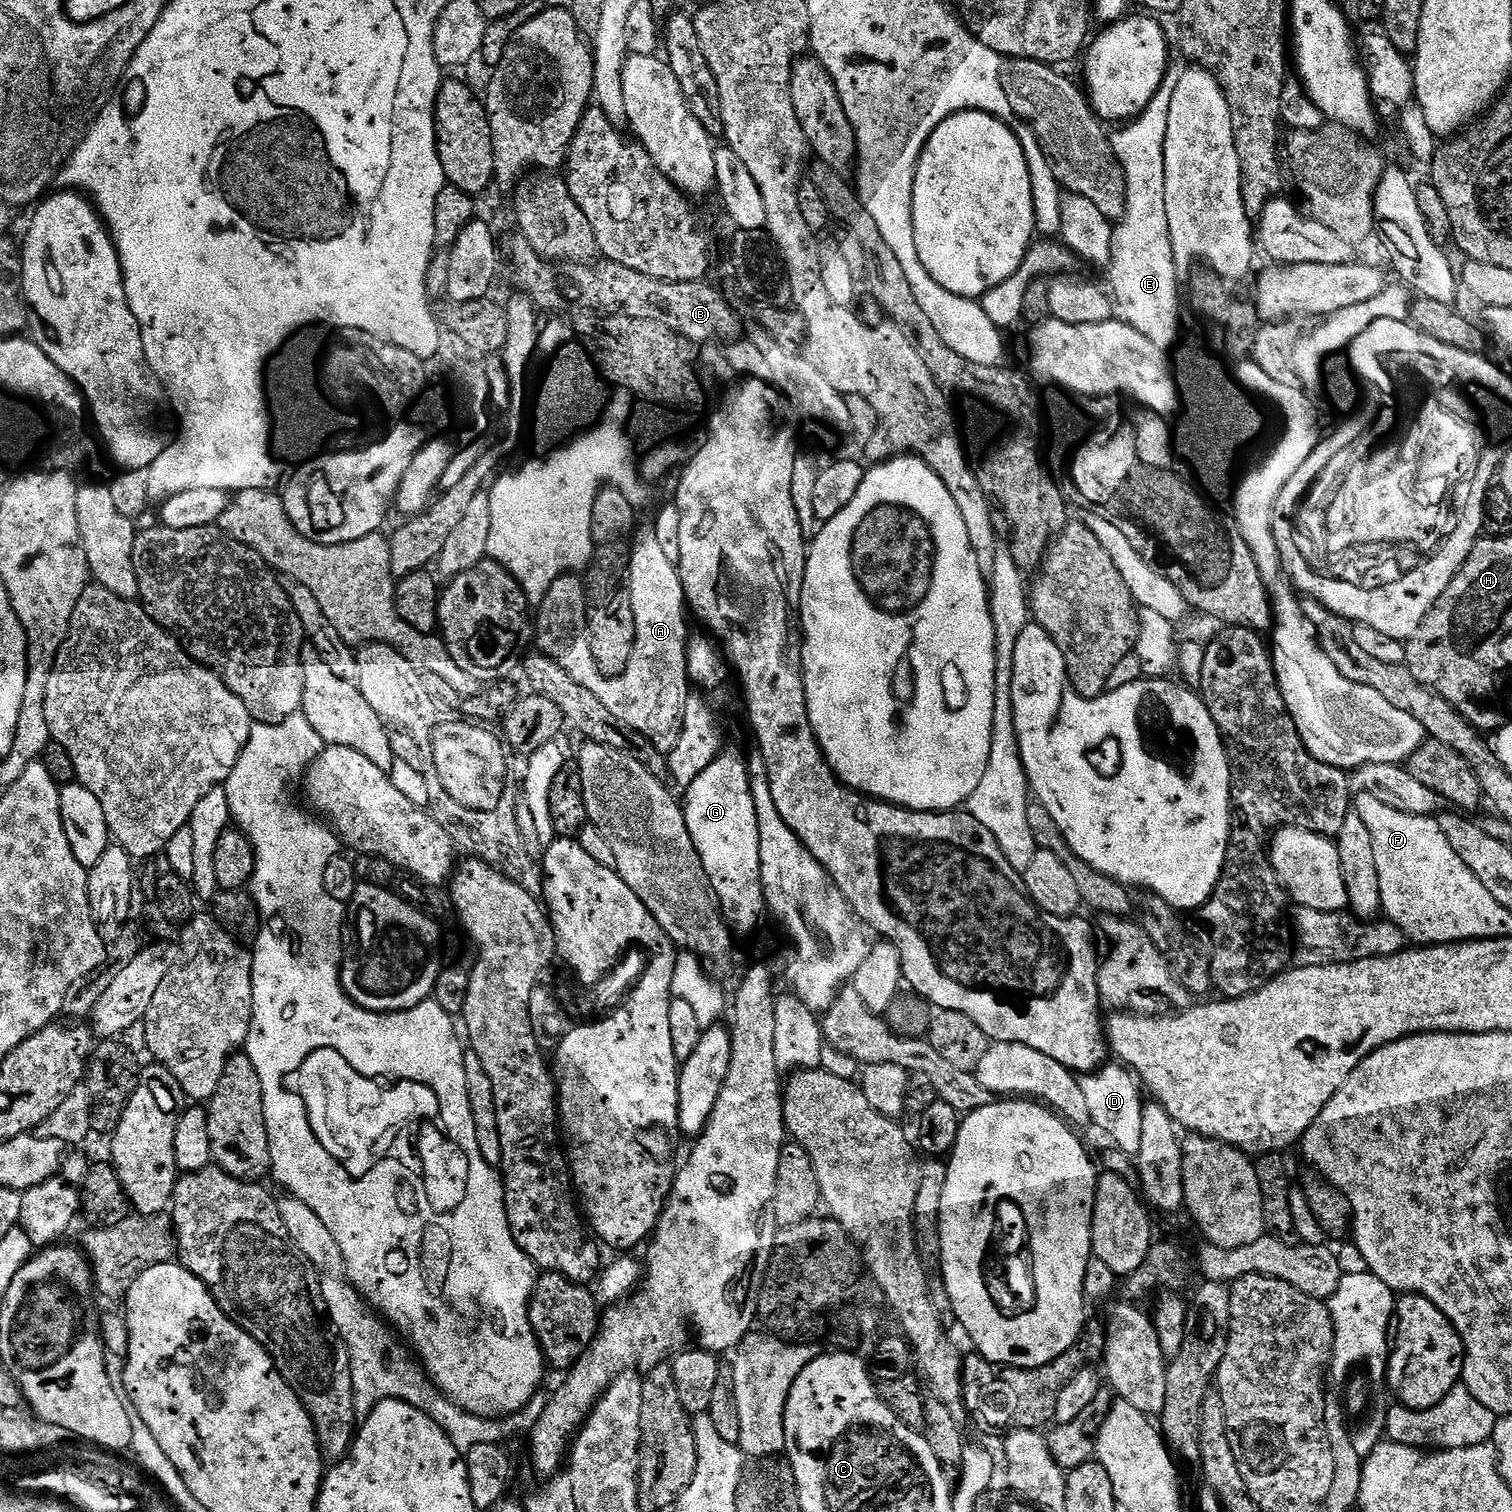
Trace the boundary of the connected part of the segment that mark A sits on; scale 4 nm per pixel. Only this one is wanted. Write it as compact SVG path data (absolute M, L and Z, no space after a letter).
M647 526L640 533L638 532L633 535L635 538L631 547L632 577L629 584L632 587L633 612L636 619L636 641L625 672L610 678L600 675L588 641L587 598L585 585L579 575L565 574L550 586L544 600L538 605L540 613L534 616L534 636L536 632L536 640L540 643L537 644L539 651L549 656L558 666L562 666L562 669L566 670L575 682L584 686L586 690L590 690L602 702L602 705L610 710L621 726L644 735L661 750L670 750L680 737L680 729L683 727L683 710L690 695L688 678L688 641L690 639L688 616L690 620L690 612L686 607L679 567L666 558L665 551L658 542L658 534L652 526Z

